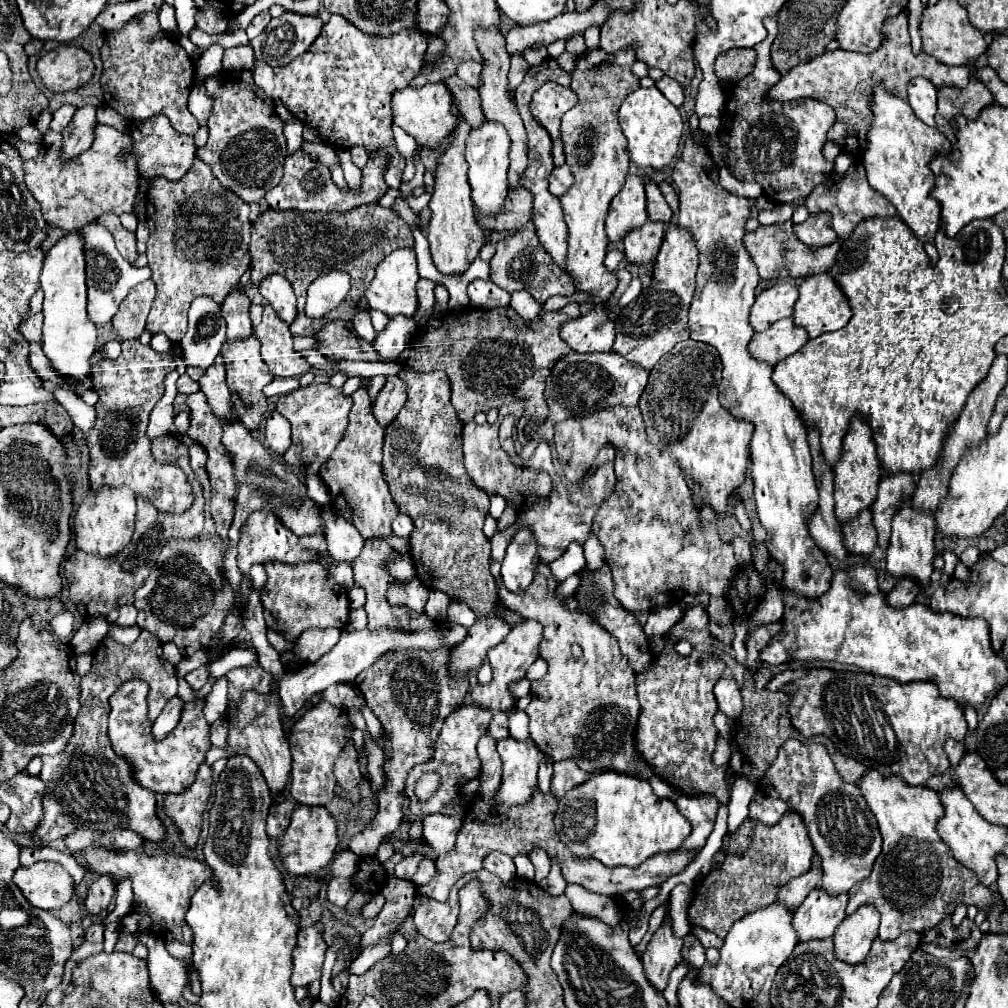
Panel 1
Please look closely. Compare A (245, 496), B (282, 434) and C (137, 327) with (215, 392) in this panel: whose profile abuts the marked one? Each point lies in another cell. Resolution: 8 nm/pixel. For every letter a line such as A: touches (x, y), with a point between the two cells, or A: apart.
A: touches (230, 423)
B: apart
C: apart

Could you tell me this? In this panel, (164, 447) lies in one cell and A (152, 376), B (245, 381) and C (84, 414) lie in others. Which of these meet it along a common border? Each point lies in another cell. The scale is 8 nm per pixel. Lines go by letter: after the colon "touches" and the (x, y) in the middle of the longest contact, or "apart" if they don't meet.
A: touches (161, 461)
B: apart
C: apart

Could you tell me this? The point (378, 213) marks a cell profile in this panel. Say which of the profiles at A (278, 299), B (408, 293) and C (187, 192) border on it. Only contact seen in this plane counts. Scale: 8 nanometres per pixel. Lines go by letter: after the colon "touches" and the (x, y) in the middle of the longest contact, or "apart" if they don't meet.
A: touches (287, 280)
B: touches (381, 261)
C: touches (249, 243)

